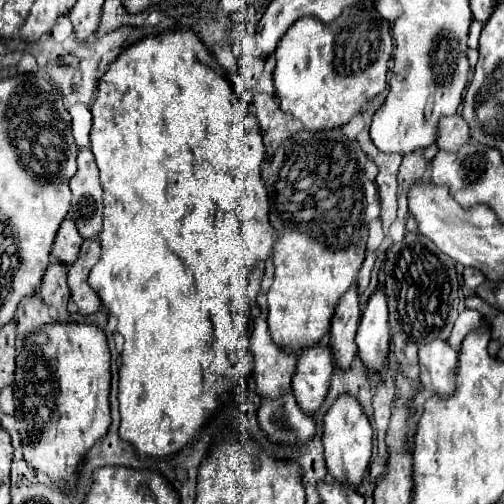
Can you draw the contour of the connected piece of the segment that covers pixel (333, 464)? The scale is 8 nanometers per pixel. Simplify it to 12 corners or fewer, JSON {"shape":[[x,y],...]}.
{"shape":[[342,395],[324,415],[330,477],[358,489],[372,457],[372,427]]}

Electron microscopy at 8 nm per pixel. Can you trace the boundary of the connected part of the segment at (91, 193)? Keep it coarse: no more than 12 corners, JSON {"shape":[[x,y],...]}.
{"shape":[[90,149],[78,153],[68,217],[84,239],[102,229],[102,185]]}

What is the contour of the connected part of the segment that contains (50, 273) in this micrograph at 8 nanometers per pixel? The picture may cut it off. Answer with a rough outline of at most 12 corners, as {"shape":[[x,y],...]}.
{"shape":[[52,261],[40,285],[40,299],[66,319],[70,289],[64,263]]}

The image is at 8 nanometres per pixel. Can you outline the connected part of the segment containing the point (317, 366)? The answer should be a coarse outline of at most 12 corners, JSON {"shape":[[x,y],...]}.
{"shape":[[320,343],[298,355],[294,399],[306,415],[324,403],[334,373]]}

